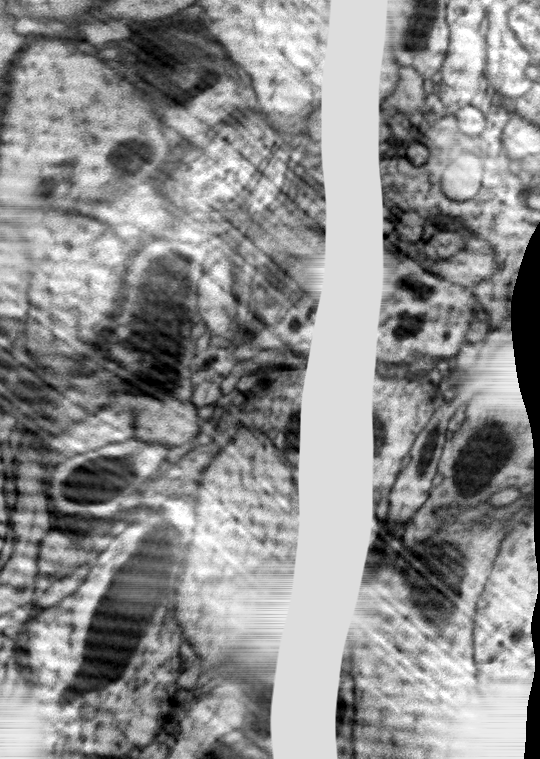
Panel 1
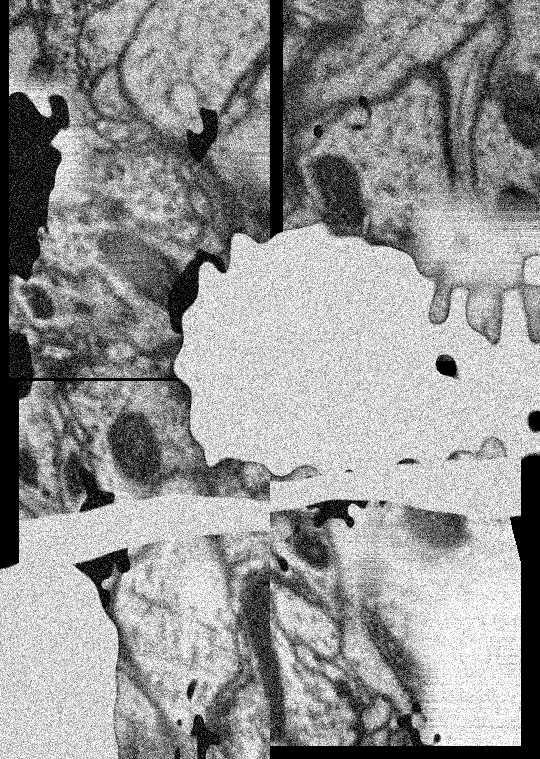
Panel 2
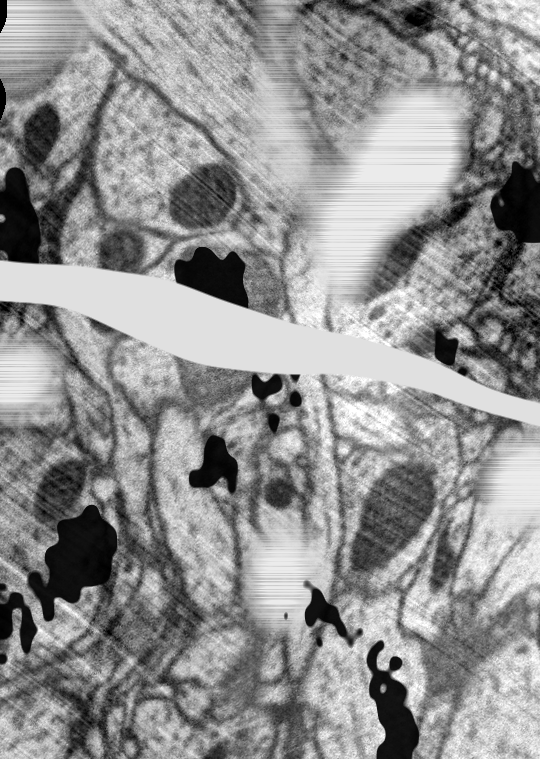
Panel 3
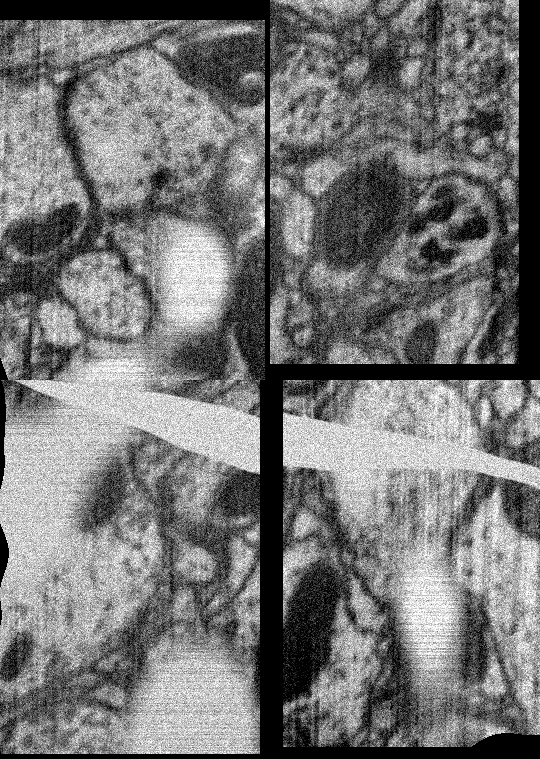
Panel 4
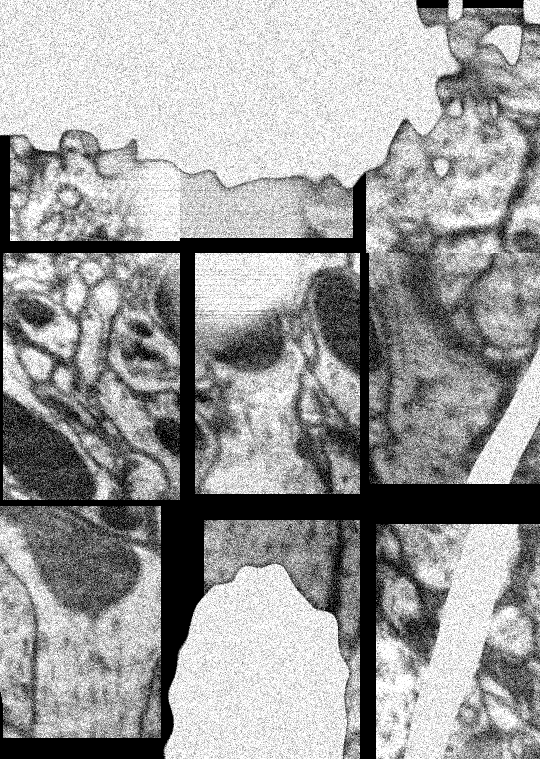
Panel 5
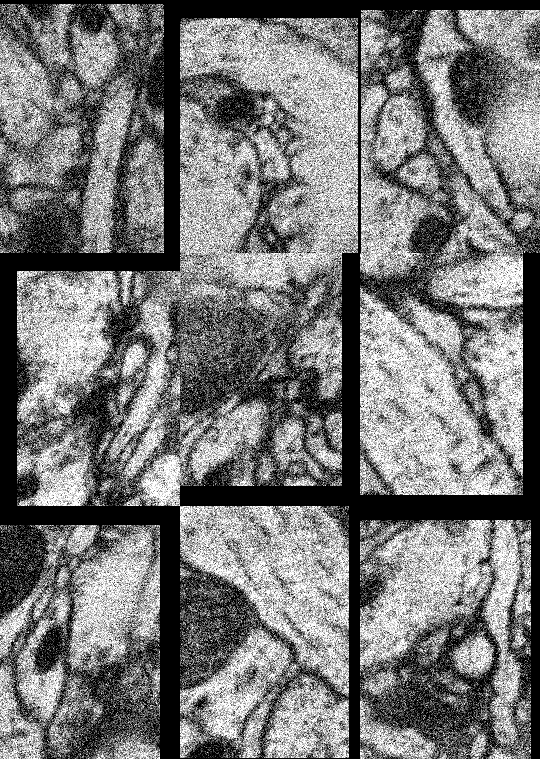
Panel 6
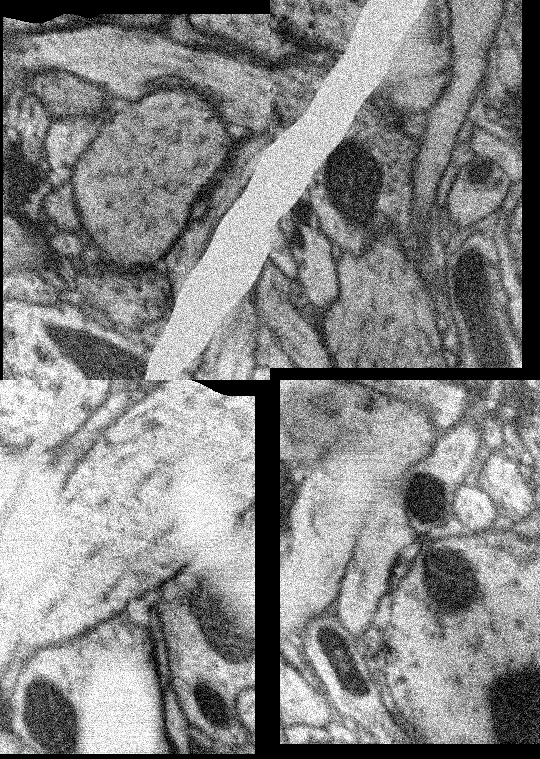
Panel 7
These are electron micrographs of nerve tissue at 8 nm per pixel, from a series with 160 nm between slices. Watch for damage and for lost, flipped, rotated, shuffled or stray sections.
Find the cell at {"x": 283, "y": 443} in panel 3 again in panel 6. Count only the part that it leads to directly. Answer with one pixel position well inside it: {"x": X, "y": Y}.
{"x": 286, "y": 442}

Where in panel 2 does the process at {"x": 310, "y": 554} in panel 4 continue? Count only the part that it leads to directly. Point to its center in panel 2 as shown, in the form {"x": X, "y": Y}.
{"x": 270, "y": 740}

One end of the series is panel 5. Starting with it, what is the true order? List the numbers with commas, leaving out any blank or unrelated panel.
5, 4, 1, 2, 7, 3, 6

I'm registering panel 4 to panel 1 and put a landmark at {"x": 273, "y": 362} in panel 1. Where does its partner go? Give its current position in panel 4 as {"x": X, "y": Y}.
{"x": 381, "y": 296}

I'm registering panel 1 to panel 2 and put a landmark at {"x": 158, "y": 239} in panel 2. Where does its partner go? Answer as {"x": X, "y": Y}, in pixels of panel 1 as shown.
{"x": 300, "y": 241}

